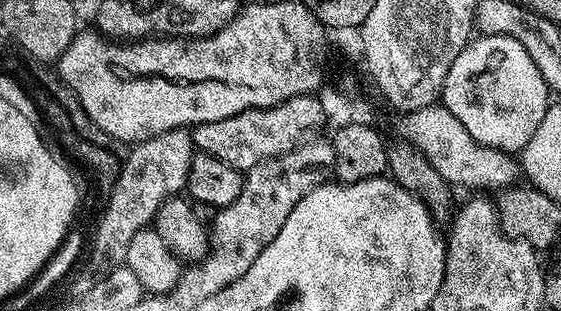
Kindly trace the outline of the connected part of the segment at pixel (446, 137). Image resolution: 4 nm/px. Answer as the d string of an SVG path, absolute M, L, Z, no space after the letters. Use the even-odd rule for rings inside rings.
M430 103L425 109L415 109L407 112L406 117L402 121L402 133L407 137L409 144L422 153L432 167L436 167L436 171L440 171L440 175L452 187L463 185L466 189L478 189L474 191L486 191L482 189L490 188L493 191L500 191L509 188L515 184L514 181L520 177L520 165L517 160L514 161L509 152L500 149L491 149L488 145L481 145L476 139L472 139L472 135L464 127L464 123L460 123L460 119L456 119L456 115L449 113L441 104Z

